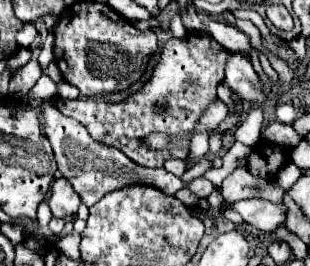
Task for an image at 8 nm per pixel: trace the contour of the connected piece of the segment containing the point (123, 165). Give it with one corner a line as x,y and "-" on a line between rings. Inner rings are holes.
43,105
41,107
41,117
43,117
43,133
51,141
51,147
53,147
53,153
55,153
57,167
59,167
61,175
71,181
71,185
81,195
81,199
83,199
83,203
87,207
95,205
109,191
115,191
115,189
125,187
125,185
137,185
137,183
145,183
145,185
159,187
167,195
175,195
179,189
189,187
195,195
199,195
203,199
209,193
221,189
221,187
215,187
205,177
197,177
191,183
183,183
179,177
167,173
165,169
149,169
149,167
135,165
135,161
131,161
119,149
109,147
109,145
103,145
103,143
91,139
91,135
87,133
87,129
83,129
83,125
79,125
79,121
75,121
71,117
65,117
53,105

